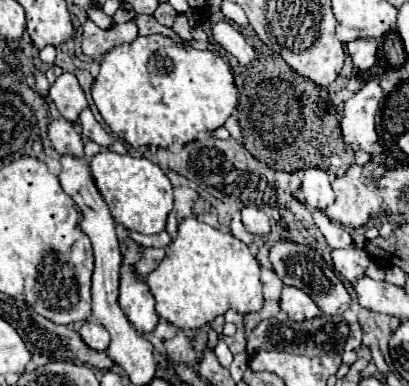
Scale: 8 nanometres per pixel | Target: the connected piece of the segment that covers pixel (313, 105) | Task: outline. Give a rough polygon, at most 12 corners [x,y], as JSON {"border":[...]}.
{"border":[[250,25],[234,67],[244,147],[282,171],[346,173],[328,91]]}

